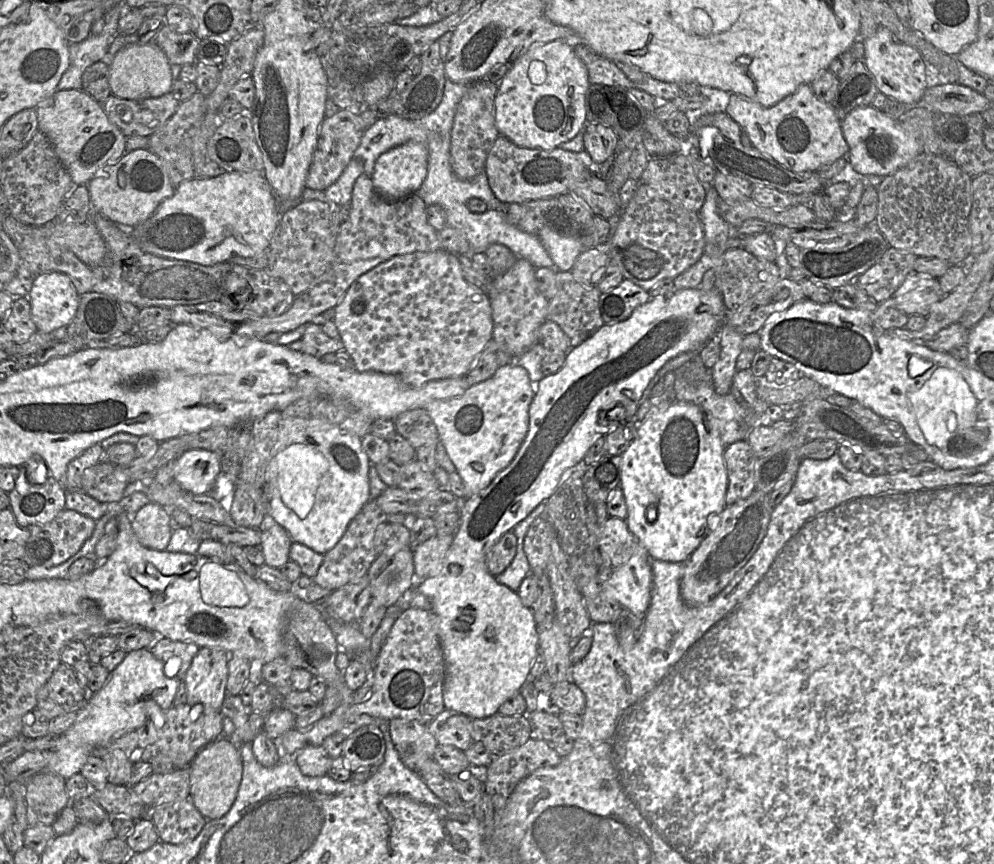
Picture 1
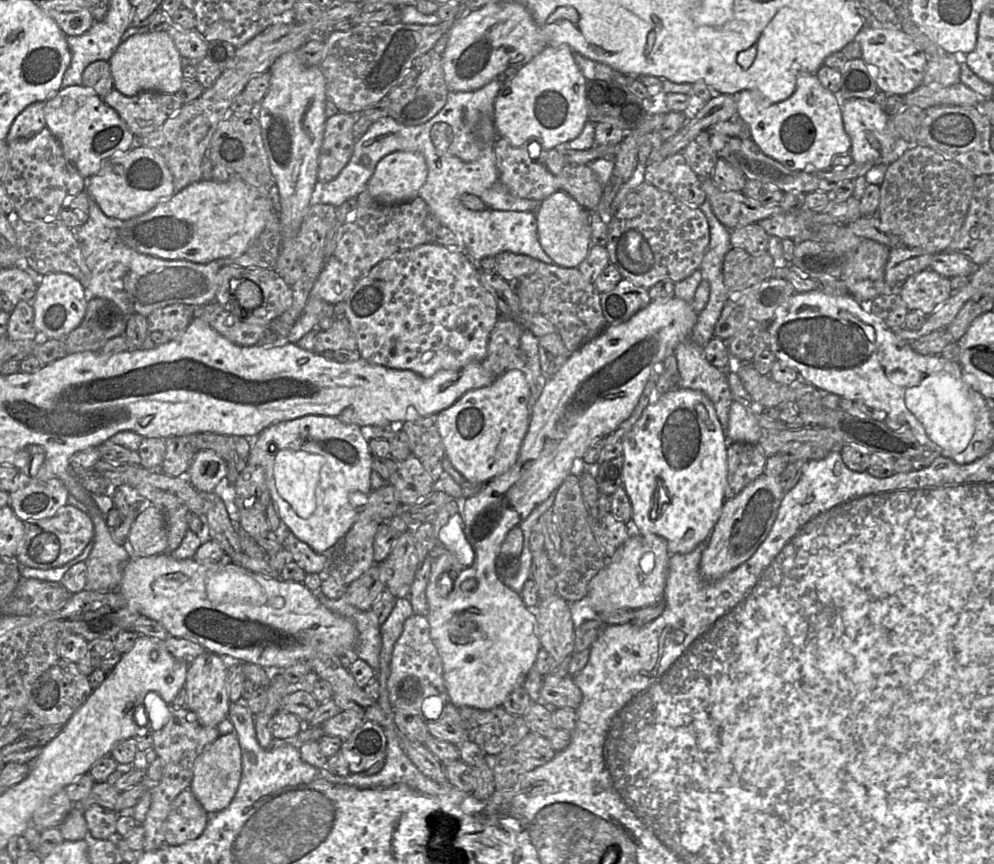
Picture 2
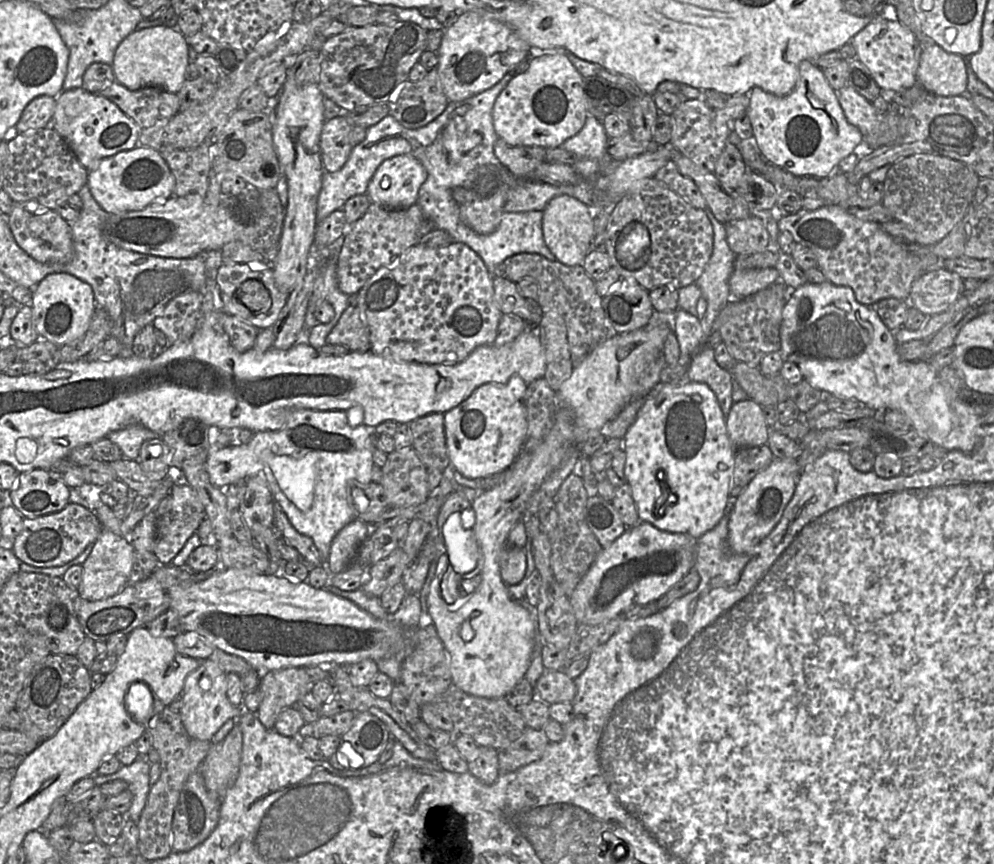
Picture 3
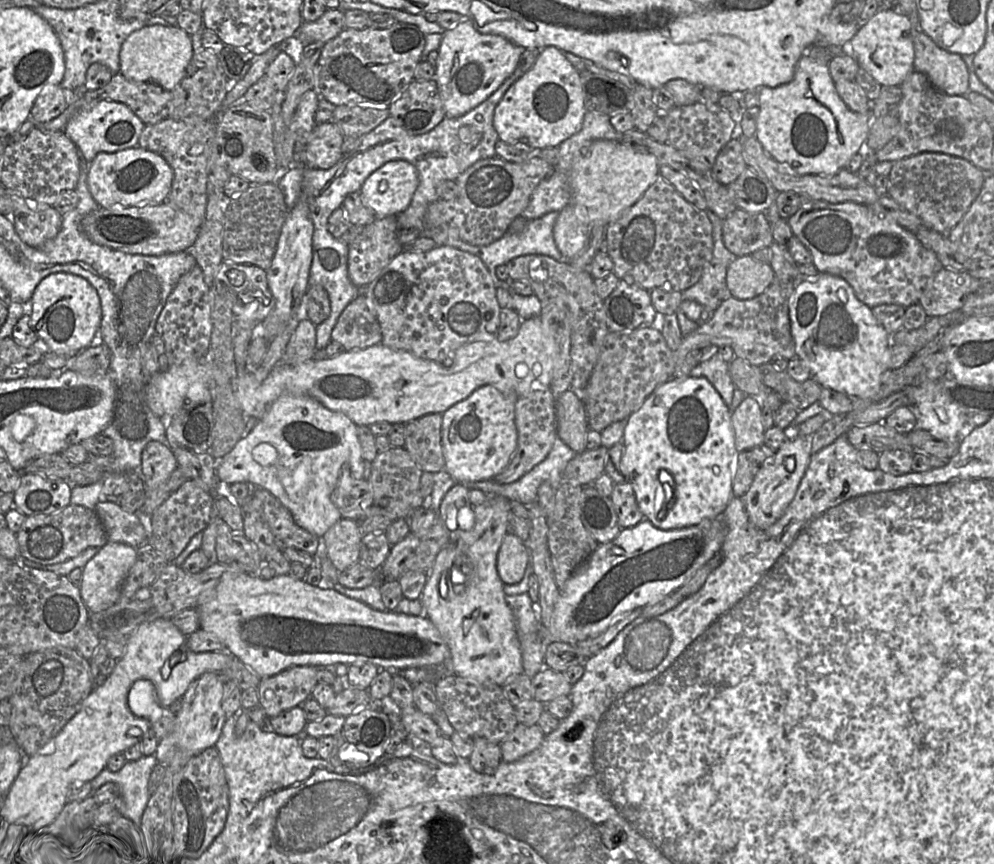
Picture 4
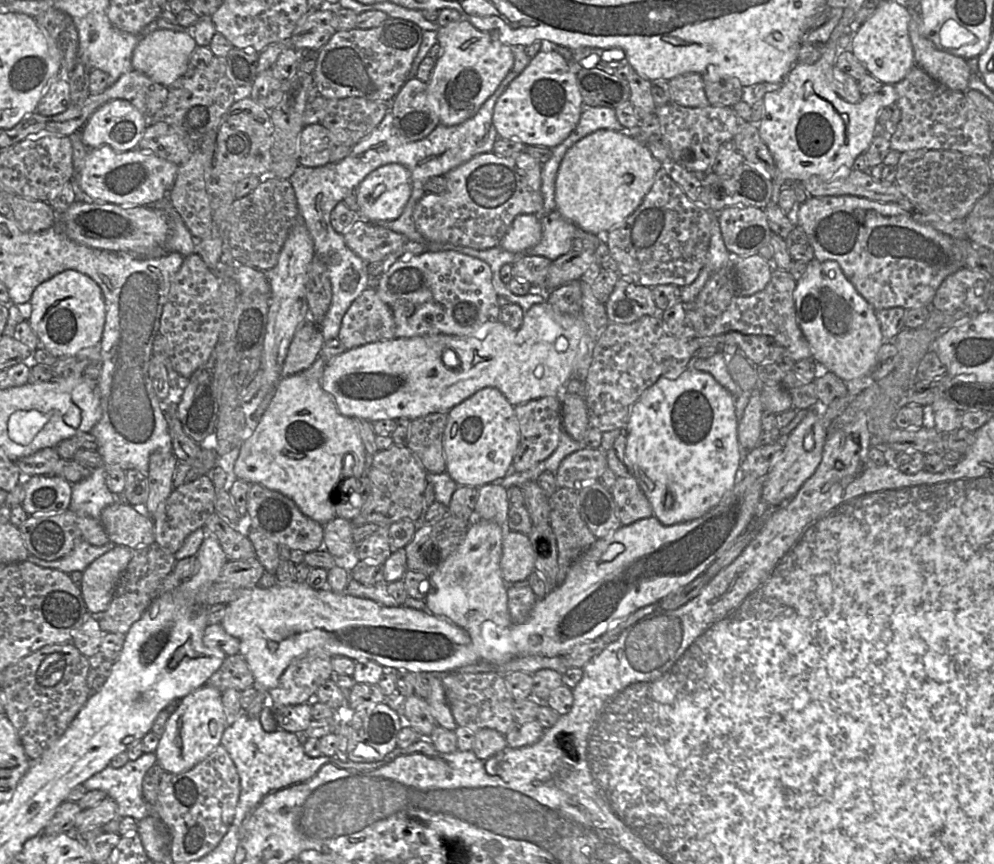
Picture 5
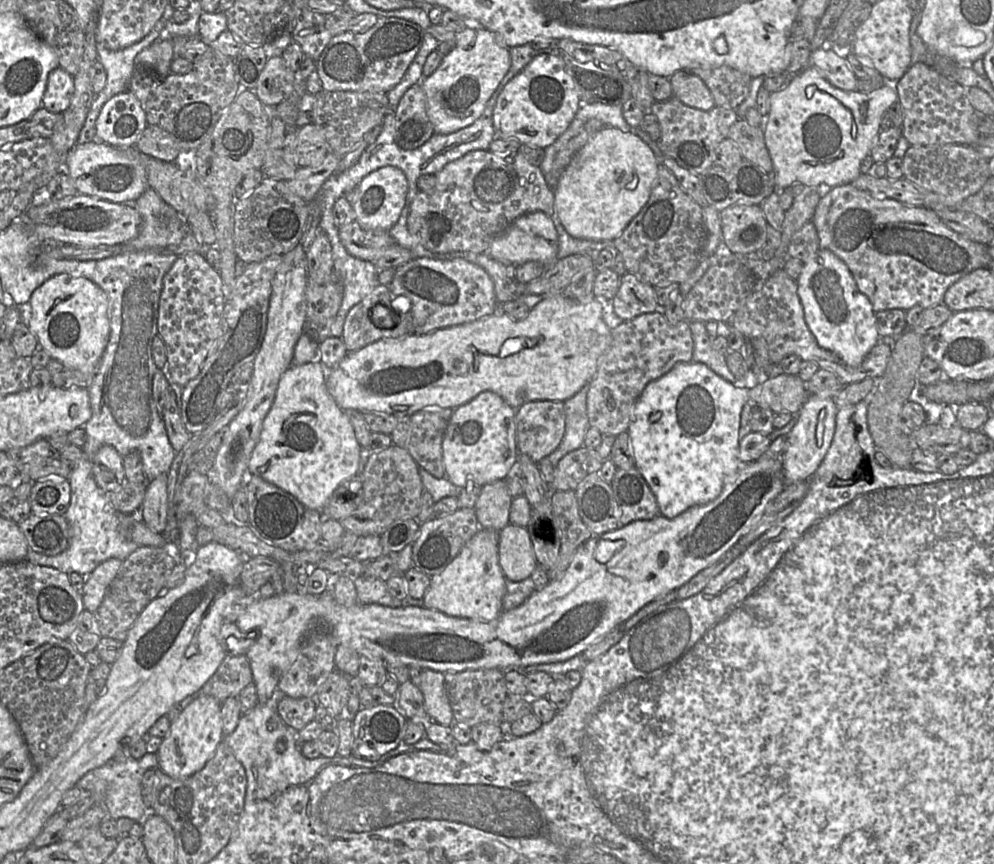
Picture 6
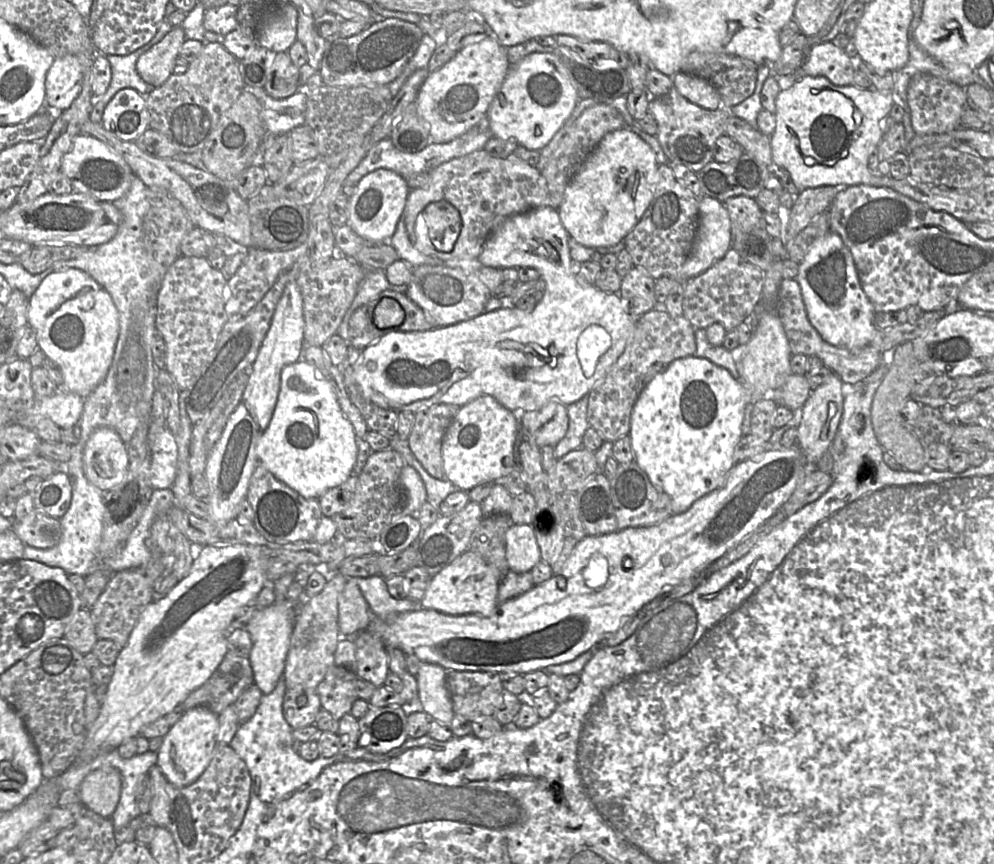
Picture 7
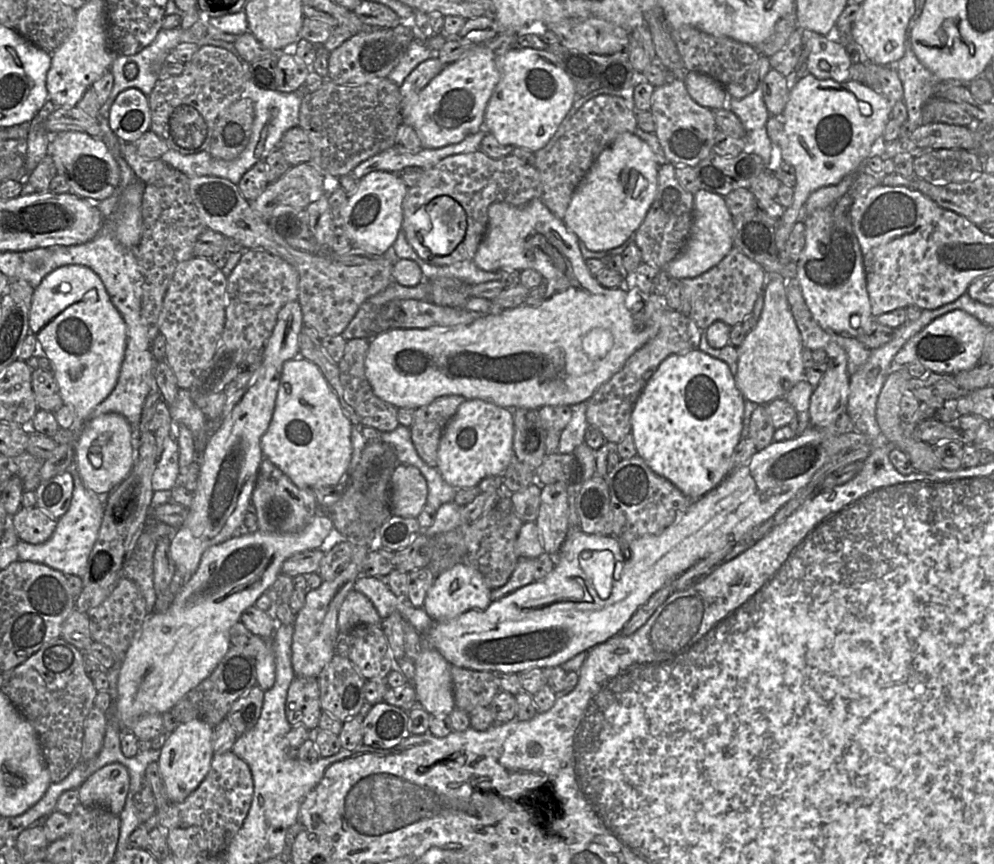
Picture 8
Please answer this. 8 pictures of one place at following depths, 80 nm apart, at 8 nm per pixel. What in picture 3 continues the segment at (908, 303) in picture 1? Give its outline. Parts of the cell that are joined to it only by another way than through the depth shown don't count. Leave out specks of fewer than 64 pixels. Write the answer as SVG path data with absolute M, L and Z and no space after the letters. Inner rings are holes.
M945 268L929 271L911 286L908 302L926 316L946 311L964 293L964 280Z

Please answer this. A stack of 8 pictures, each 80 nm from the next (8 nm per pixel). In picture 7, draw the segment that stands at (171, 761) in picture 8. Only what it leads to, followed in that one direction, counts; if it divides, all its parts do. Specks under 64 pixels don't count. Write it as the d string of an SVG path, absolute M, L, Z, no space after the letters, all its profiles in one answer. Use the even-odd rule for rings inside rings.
M198 706L185 711L169 728L157 751L157 765L166 779L176 787L194 783L206 770L217 745L218 715L206 707Z

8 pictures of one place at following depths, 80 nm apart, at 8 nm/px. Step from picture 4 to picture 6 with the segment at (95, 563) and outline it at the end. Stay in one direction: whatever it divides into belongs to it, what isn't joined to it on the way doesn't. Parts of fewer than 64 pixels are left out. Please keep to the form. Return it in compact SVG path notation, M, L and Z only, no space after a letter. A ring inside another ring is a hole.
M110 558L100 563L89 575L81 591L84 608L94 613L100 606L106 589L120 570L123 561Z

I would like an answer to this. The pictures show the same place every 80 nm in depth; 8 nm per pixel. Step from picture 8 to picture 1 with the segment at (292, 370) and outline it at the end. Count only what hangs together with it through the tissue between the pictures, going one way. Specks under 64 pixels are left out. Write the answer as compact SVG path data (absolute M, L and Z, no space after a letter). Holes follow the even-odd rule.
M281 418L266 467L271 492L269 512L257 529L263 532L278 524L293 541L326 554L370 500L370 466L357 435L320 419ZM191 449L175 460L173 481L193 494L207 494L220 473L221 460L217 453Z

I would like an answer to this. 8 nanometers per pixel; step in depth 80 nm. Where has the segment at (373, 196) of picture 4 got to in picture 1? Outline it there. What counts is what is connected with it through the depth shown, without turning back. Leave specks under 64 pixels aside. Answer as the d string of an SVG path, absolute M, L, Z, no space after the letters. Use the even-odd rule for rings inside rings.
M409 142L383 153L376 161L371 179L381 196L388 200L401 200L417 194L427 173L426 146Z

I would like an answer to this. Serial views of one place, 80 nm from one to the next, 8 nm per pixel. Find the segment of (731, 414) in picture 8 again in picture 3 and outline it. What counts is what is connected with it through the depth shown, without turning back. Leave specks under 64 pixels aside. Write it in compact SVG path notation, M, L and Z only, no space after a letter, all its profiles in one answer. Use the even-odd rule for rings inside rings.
M687 381L681 385L658 385L645 399L633 424L623 438L625 452L624 476L625 483L631 488L631 494L637 509L640 522L646 522L655 528L670 533L688 534L696 539L713 529L729 512L730 487L735 463L736 449L728 436L726 418L723 415L716 395L704 383Z

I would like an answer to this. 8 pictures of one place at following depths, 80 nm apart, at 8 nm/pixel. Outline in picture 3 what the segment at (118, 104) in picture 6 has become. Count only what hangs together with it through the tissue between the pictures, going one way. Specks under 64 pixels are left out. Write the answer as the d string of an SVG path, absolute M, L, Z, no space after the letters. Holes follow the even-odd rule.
M83 87L61 90L54 98L56 106L52 117L52 127L65 140L70 150L88 171L96 169L104 158L137 147L142 129L109 99L98 93L89 92Z

